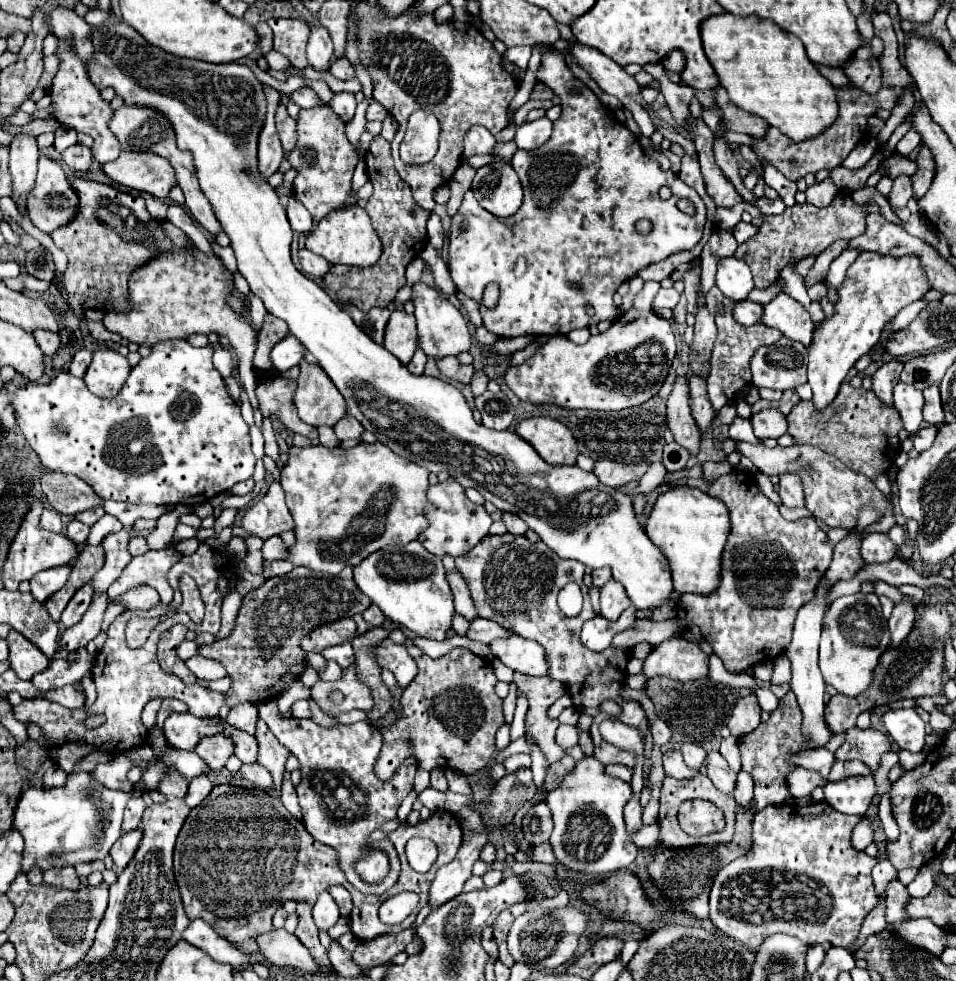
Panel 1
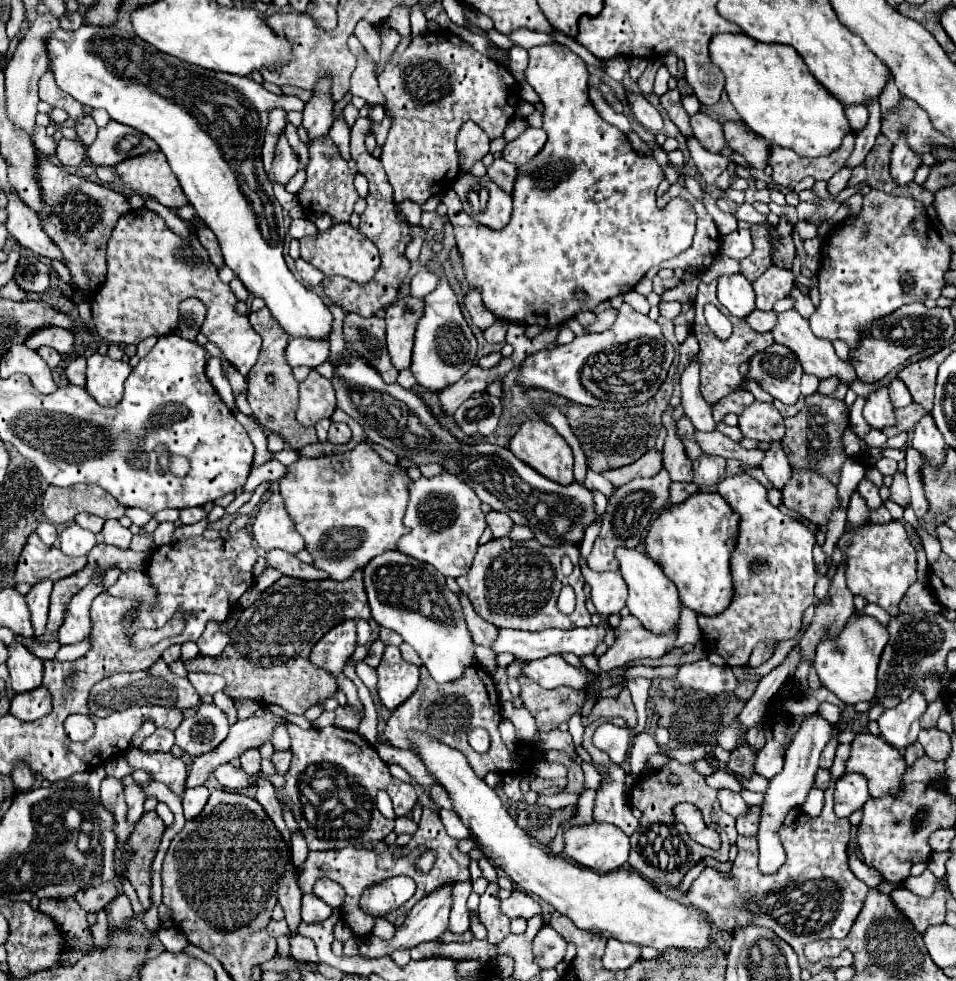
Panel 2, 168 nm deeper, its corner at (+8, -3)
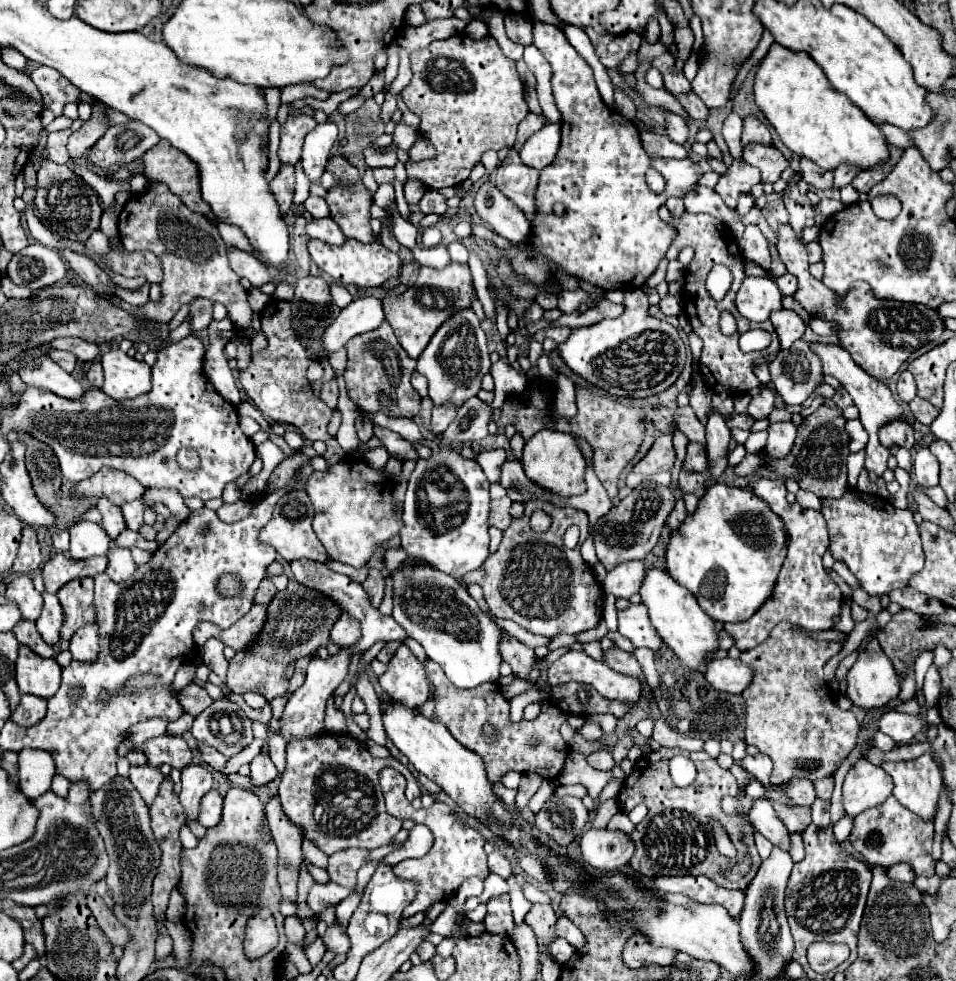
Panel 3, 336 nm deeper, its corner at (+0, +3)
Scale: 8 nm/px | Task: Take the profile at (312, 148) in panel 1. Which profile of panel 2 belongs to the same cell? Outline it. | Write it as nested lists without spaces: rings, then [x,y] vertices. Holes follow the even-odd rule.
[[[328,136],[310,142],[310,162],[306,168],[306,176],[306,184],[298,194],[302,208],[324,212],[332,216],[334,222],[348,222],[358,200],[358,192],[354,188],[354,172],[348,168],[348,162],[340,156],[338,146]]]

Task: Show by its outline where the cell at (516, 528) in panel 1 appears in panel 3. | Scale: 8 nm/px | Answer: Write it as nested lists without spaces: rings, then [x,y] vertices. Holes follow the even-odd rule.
[[[504,496],[500,500],[492,500],[490,502],[490,524],[500,530],[506,530],[512,522],[510,506],[512,506],[512,500],[508,496]]]

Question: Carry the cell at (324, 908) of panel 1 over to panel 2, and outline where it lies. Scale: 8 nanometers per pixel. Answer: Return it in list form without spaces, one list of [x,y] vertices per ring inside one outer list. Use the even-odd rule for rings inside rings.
[[[304,894],[304,898],[302,898],[302,920],[304,922],[308,922],[308,924],[324,922],[330,914],[332,914],[332,908],[326,902],[322,902],[314,894]]]

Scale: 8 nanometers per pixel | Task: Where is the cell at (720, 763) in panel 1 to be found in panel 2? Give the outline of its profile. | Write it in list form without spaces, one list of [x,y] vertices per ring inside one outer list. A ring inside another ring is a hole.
[[[722,788],[722,790],[718,792],[718,800],[720,800],[722,810],[728,812],[728,814],[732,814],[734,818],[748,814],[748,810],[750,810],[750,804],[746,804],[740,794],[730,792],[730,790],[726,790],[726,788]]]

